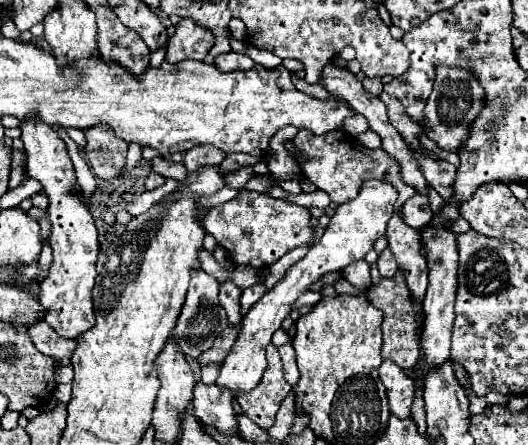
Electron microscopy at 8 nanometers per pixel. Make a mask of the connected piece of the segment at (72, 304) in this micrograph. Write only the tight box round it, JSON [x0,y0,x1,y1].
[21,119,99,339]

